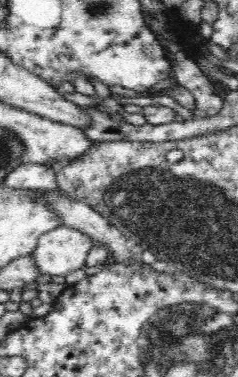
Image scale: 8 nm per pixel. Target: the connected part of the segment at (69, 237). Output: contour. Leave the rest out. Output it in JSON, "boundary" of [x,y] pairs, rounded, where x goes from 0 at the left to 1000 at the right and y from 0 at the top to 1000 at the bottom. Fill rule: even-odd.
{"boundary":[[[261,597],[164,629],[130,676],[164,727],[273,735],[349,711],[395,647],[382,626]]]}

